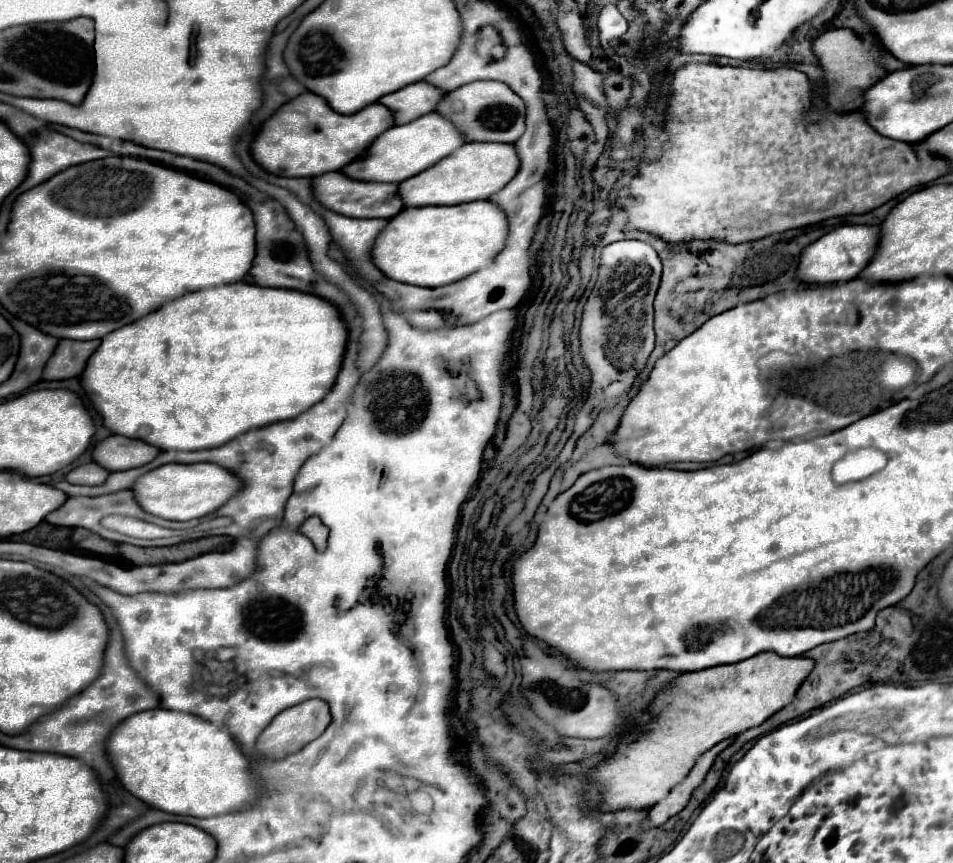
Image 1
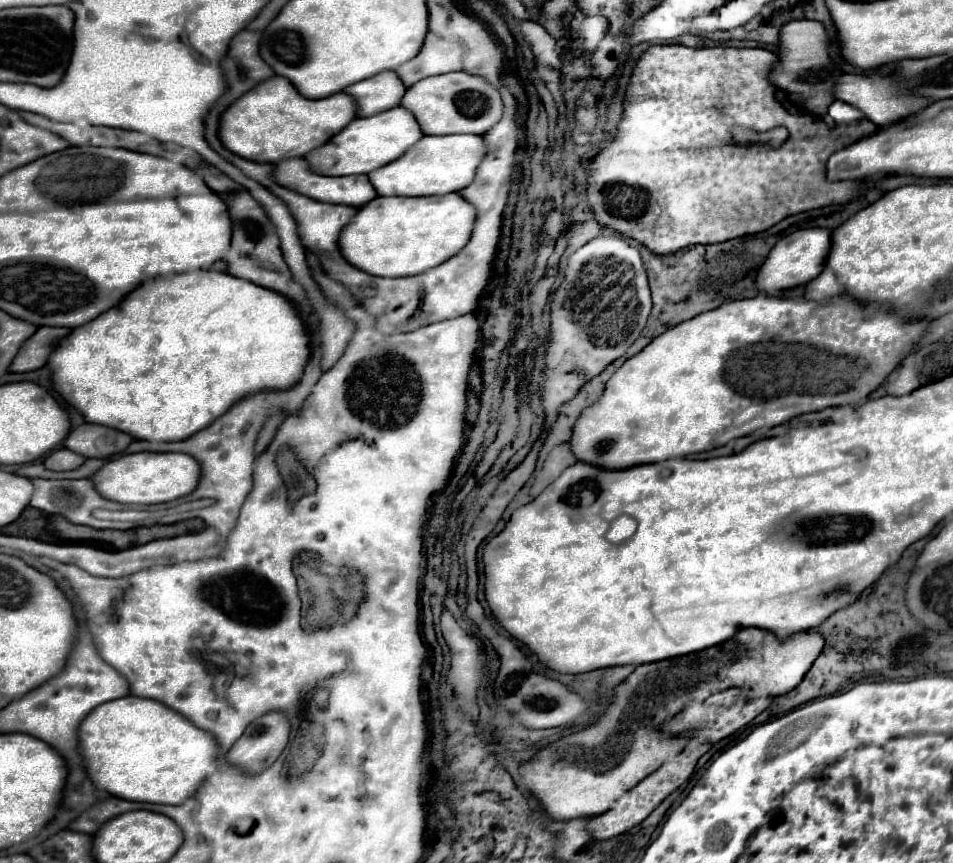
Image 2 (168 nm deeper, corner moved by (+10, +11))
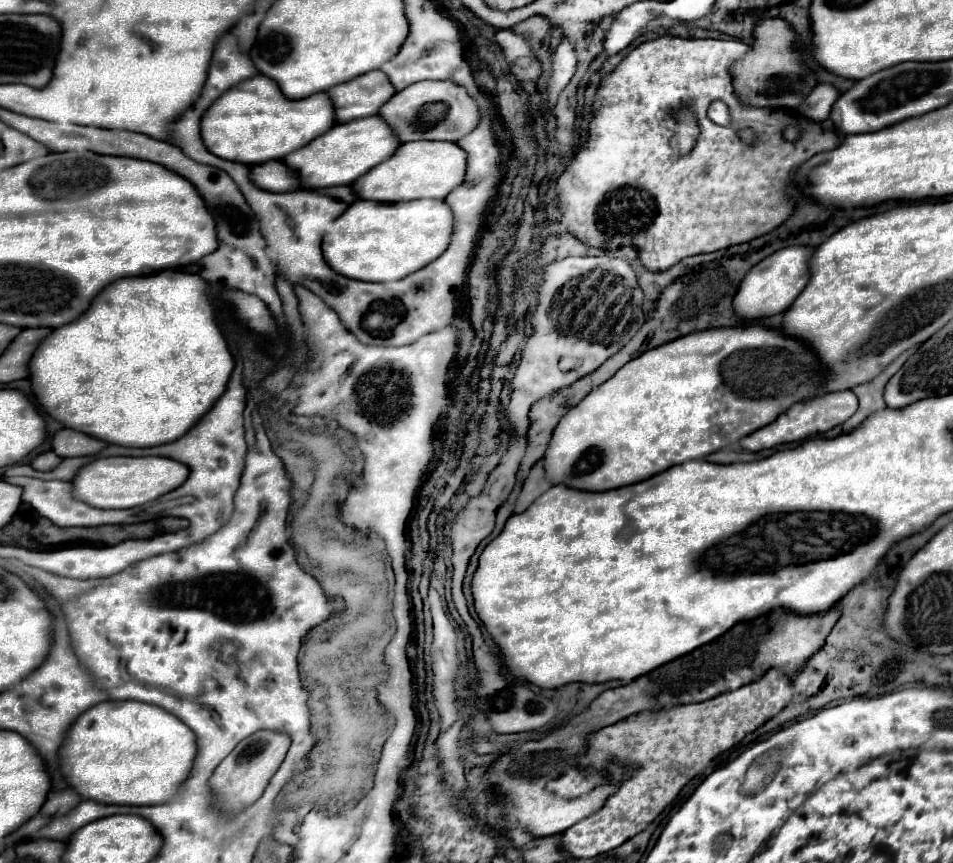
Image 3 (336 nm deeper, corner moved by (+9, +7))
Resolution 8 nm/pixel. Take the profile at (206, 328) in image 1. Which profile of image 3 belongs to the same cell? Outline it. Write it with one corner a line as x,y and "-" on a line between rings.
161,271
155,275
147,275
147,277
125,277
125,279
111,283
109,287
105,287
95,297
95,301
87,309
87,313
83,313
79,319
75,319
75,323
53,329
53,333
39,343
39,347
33,355
31,375
29,375
37,401
53,419
61,421
65,427
83,431
87,435
93,435
93,437
113,443
113,445
155,447
155,445
165,445
165,443
171,443
171,441
183,437
215,405
219,395
223,395
223,391
227,389
231,371
233,371
233,357
229,353
229,347
225,345
225,337
221,335
221,331
215,323
215,313
213,313
209,295
225,295
225,303
239,305
239,323
246,323
250,328
259,332
259,335
263,335
265,339
273,339
277,335
277,323
271,319
271,315
267,315
267,307
263,307
263,303
259,303
259,299
255,299
255,295
243,295
243,291
227,291
223,287
211,287
203,277
191,275
185,271

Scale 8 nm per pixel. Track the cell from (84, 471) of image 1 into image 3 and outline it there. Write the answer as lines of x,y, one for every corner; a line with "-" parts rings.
47,451
47,453
41,453
37,455
33,461
31,461
31,467
37,469
37,471
51,471
55,469
63,459
59,455
55,455
53,451

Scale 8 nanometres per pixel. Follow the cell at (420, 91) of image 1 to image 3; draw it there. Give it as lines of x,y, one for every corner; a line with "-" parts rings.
369,71
349,83
331,87
327,93
335,105
337,123
349,123
353,119
377,115
379,107
395,95
395,87
383,71

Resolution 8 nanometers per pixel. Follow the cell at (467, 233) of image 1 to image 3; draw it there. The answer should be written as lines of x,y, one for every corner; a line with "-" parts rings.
359,199
359,203
351,203
343,215
339,215
329,231
323,235
323,255
327,245
327,263
343,277
351,277
357,281
397,281
403,279
419,267
431,263
447,251
447,239
451,239
451,209
443,203
443,199
415,199
411,203
367,203

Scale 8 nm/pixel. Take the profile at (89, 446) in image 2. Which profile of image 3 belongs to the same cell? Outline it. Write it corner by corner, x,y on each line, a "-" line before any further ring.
61,429
53,435
53,451
59,457
85,457
85,455
97,455
107,447
107,443
75,431
75,429

